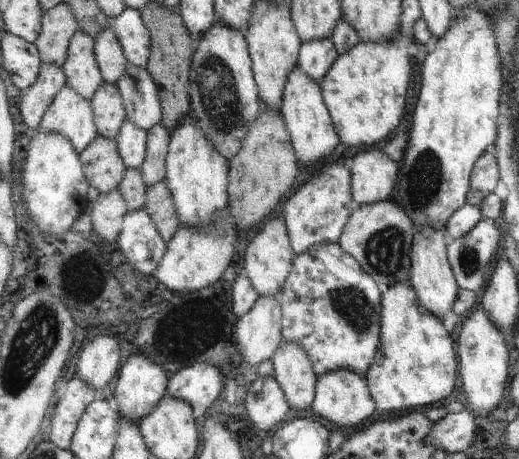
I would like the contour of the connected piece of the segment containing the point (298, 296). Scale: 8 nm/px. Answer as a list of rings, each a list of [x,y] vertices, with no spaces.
[[[339,243],[316,244],[309,251],[294,255],[293,262],[288,282],[275,296],[283,309],[285,340],[304,348],[311,357],[317,377],[327,371],[348,368],[367,378],[382,339],[382,290],[377,281]]]

